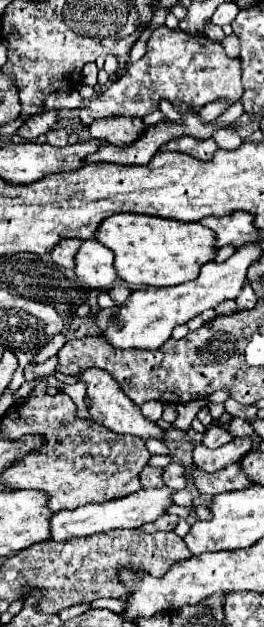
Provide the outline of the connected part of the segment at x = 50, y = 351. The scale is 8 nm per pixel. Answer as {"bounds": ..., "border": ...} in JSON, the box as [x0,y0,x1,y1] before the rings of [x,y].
{"bounds":[32,333,66,363],"border":[[[58,333],[58,335],[54,335],[52,339],[50,339],[50,343],[36,355],[36,359],[32,361],[32,363],[44,363],[46,359],[50,359],[50,357],[54,357],[62,347],[64,347],[64,343],[66,343],[66,337],[62,335],[62,333]]]}

